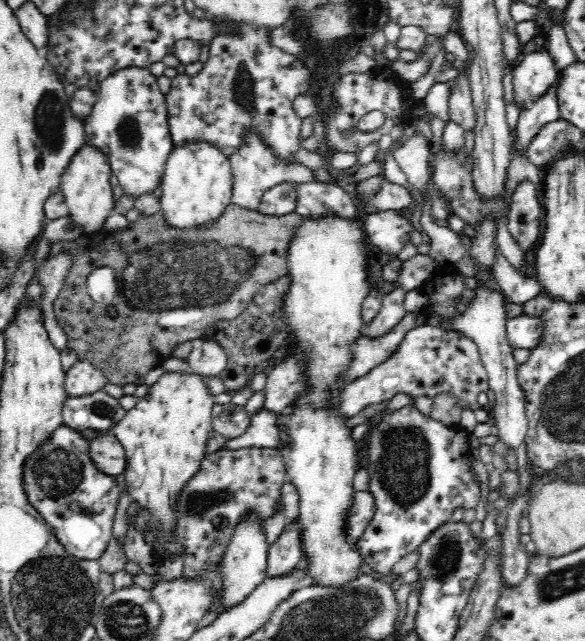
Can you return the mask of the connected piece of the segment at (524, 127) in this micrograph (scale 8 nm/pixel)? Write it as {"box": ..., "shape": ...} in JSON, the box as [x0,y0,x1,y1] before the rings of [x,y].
{"box":[511,84,560,154],"shape":[[[555,84],[552,85],[544,96],[541,96],[533,105],[522,109],[518,122],[511,130],[512,151],[527,154],[530,141],[538,134],[538,131],[550,121],[560,119],[558,101],[554,96]]]}

